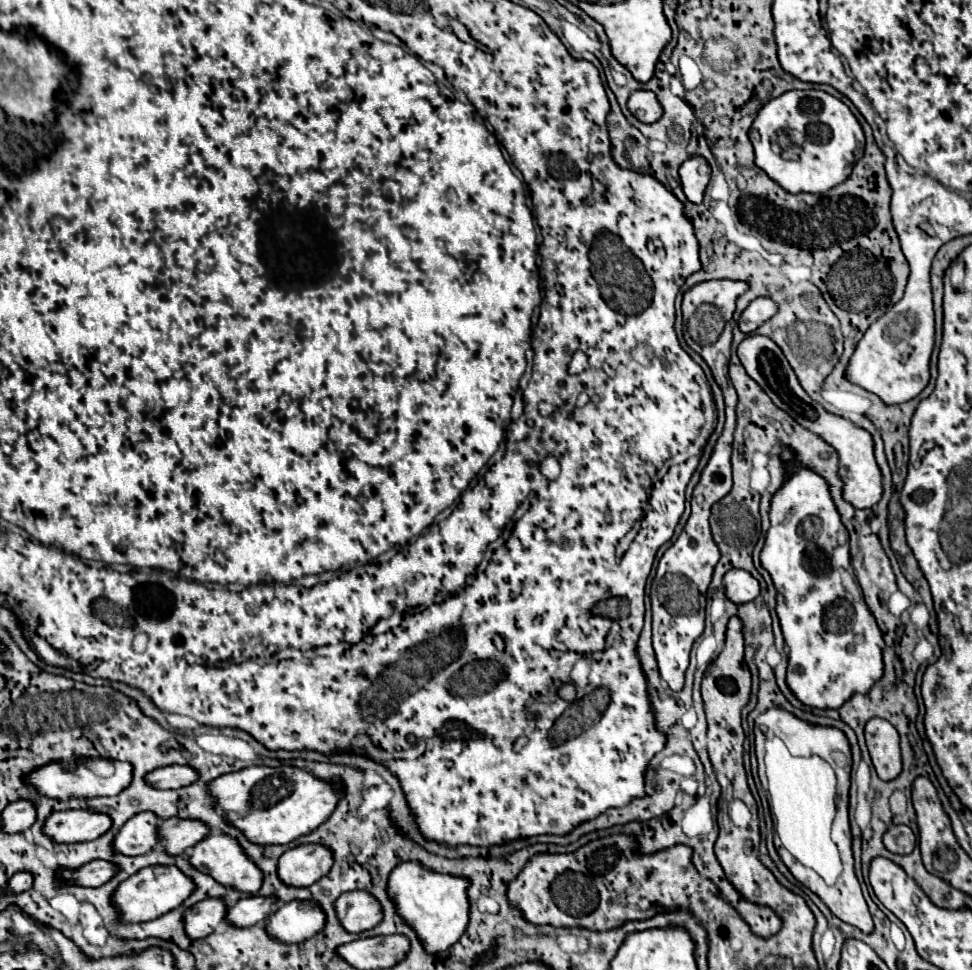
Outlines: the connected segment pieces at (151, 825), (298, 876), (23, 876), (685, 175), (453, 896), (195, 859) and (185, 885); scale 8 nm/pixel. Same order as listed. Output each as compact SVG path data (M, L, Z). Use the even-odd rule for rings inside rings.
M140 812L132 816L116 834L116 840L112 840L114 852L120 852L124 856L140 856L152 850L160 838L156 834L158 816L152 812Z
M302 844L284 852L278 860L278 876L294 888L312 886L332 868L332 852L320 844Z
M18 872L18 874L14 874L14 876L8 880L4 892L6 892L6 894L26 892L26 890L32 888L32 882L34 882L34 880L32 880L32 874L28 874L28 872Z
M690 158L686 160L680 170L680 182L686 198L694 204L700 204L704 198L704 190L710 182L710 166L704 158Z
M404 862L394 868L388 878L388 896L396 906L396 914L416 932L422 948L428 954L448 950L460 940L468 926L468 880L448 874L436 874L422 868L418 862Z
M208 834L204 840L200 840L200 844L192 848L190 864L196 870L212 876L218 884L224 884L226 888L236 888L238 892L244 892L244 894L256 894L262 886L260 868L254 862L250 862L244 850L238 846L238 842L226 834Z
M148 866L118 884L116 892L112 894L112 904L118 908L120 920L148 922L178 908L192 894L192 890L194 890L192 880L184 876L176 866Z

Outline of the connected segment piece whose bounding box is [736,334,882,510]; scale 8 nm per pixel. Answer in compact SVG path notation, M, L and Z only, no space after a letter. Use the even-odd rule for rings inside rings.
M746 336L738 350L736 350L740 364L744 366L746 374L756 380L760 384L760 388L772 398L772 402L782 408L784 412L788 412L800 426L804 426L806 430L814 432L816 436L820 436L826 444L830 444L832 448L836 448L838 456L840 456L840 480L844 480L844 500L848 504L852 504L854 508L862 508L868 510L872 506L878 504L878 500L882 498L882 474L880 468L874 460L874 444L872 444L872 436L854 426L850 420L834 416L830 412L826 412L818 402L814 402L798 384L794 370L790 368L788 360L784 358L784 354L780 352L780 348L766 336Z

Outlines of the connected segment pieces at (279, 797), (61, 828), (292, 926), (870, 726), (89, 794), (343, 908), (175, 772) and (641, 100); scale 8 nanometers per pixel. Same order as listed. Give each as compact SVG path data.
M250 766L208 782L208 794L216 800L216 806L222 808L224 820L238 828L252 844L260 846L290 844L316 830L336 808L338 792L332 784L294 766Z
M66 810L52 812L44 822L44 834L58 844L88 842L102 836L112 826L106 814L96 814L90 810Z
M314 902L282 904L266 920L266 932L284 944L300 944L324 928L324 912Z
M872 718L864 726L866 746L880 780L894 780L902 772L900 738L896 728L882 718Z
M48 762L44 766L34 768L32 772L24 774L22 780L24 784L32 786L36 792L40 792L42 796L54 798L54 800L70 800L70 798L96 798L96 796L116 796L120 794L132 780L132 766L126 762L116 762L116 772L110 778L98 778L96 774L92 774L88 768L74 764L74 766L66 766L62 762Z
M362 890L344 892L336 898L336 916L346 932L364 932L382 920L380 904Z
M164 766L144 776L144 780L148 780L148 784L158 790L182 788L182 786L192 784L196 778L198 778L198 772L192 770L190 766Z
M648 90L632 92L628 98L628 110L644 124L652 124L662 116L662 106L658 104L656 96Z

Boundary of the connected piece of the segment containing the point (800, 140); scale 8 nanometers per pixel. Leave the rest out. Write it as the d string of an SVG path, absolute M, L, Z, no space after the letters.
M792 90L778 98L772 98L758 112L748 132L748 138L754 146L754 164L790 194L828 192L830 188L842 184L850 176L856 160L860 160L860 156L864 154L864 132L856 116L842 100L822 90Z

